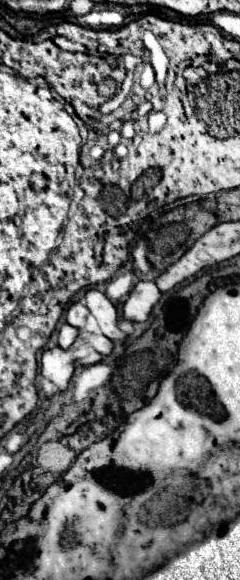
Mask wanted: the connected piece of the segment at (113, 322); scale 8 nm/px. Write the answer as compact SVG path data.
M90 289L86 293L86 307L90 309L90 313L98 319L100 323L100 329L102 333L116 341L116 339L126 339L126 333L120 331L118 327L118 313L116 313L116 307L110 303L110 299L98 291L98 289Z

